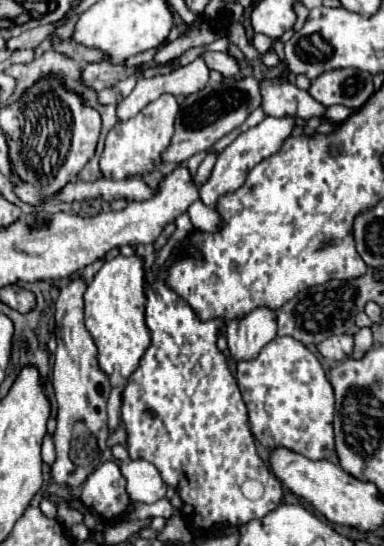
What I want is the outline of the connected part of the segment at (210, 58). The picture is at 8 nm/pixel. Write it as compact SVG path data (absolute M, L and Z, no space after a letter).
M202 52L200 58L210 70L218 70L224 78L234 78L240 72L236 60L228 52Z

